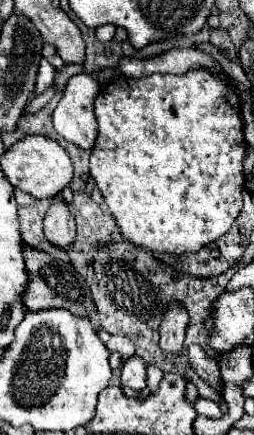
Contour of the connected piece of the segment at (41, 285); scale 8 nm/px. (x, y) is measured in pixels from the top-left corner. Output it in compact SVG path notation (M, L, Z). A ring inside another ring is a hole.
M25 245L25 265L27 265L27 273L31 277L27 291L25 291L25 307L29 311L43 311L43 309L67 309L73 315L79 317L91 317L95 311L95 303L93 303L93 295L89 291L89 285L85 283L85 279L73 269L71 261L61 261L61 259L53 259L51 255L43 253L43 251L35 251L31 247Z

